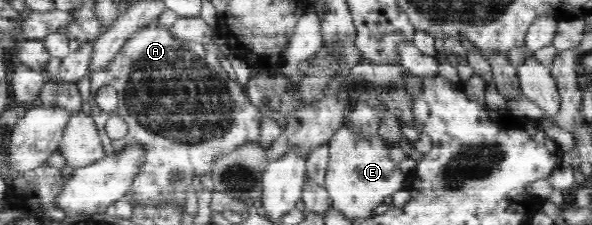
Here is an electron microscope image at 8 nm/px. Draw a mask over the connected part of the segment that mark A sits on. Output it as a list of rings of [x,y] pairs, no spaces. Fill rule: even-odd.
[[[155,21],[149,26],[145,26],[140,28],[137,32],[132,33],[131,38],[126,40],[123,48],[118,52],[117,56],[111,60],[111,62],[107,65],[106,70],[103,70],[99,73],[90,74],[90,89],[91,89],[91,98],[88,100],[91,113],[90,115],[93,117],[95,124],[97,125],[97,129],[99,129],[99,136],[101,142],[103,143],[103,148],[105,149],[105,154],[107,157],[111,156],[119,156],[123,150],[127,149],[127,146],[140,146],[142,150],[144,150],[144,155],[142,156],[142,165],[136,170],[135,178],[132,179],[131,187],[128,192],[131,193],[131,196],[135,197],[135,201],[141,201],[141,203],[147,204],[163,204],[165,206],[165,202],[170,202],[168,208],[174,208],[172,204],[174,203],[174,198],[167,198],[169,196],[169,192],[175,192],[177,194],[177,198],[181,200],[181,204],[185,202],[185,190],[181,190],[182,182],[189,180],[189,184],[191,184],[191,178],[193,176],[201,176],[201,174],[207,174],[209,172],[209,168],[213,168],[213,164],[217,160],[213,160],[213,156],[215,154],[227,154],[231,152],[235,152],[243,145],[247,145],[247,142],[257,142],[259,140],[259,128],[261,128],[261,114],[259,114],[259,110],[247,100],[247,96],[245,96],[245,92],[243,92],[243,88],[241,86],[237,86],[235,81],[229,79],[227,76],[227,72],[221,67],[221,63],[217,60],[216,56],[211,56],[209,52],[205,49],[204,42],[200,42],[194,38],[185,37],[185,38],[175,38],[175,35],[169,31],[168,28],[159,24],[158,21]],[[103,86],[113,86],[115,90],[119,93],[119,105],[114,111],[103,111],[99,109],[97,103],[95,102],[95,98],[97,96],[97,90],[99,88],[103,88]],[[111,116],[120,116],[127,124],[127,132],[123,138],[118,138],[117,140],[111,140],[109,136],[107,136],[107,132],[105,132],[105,124],[107,124],[107,120],[111,118]]]

